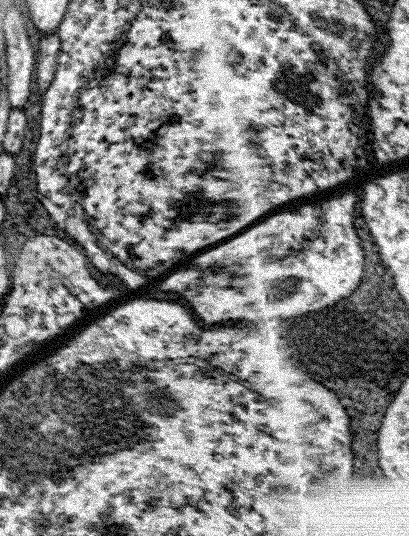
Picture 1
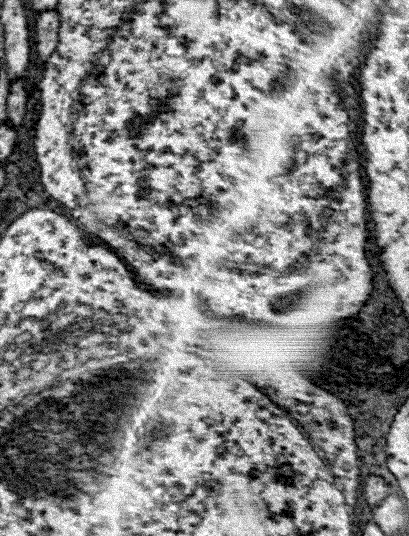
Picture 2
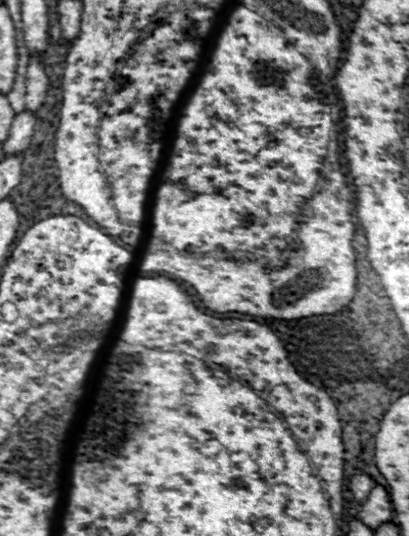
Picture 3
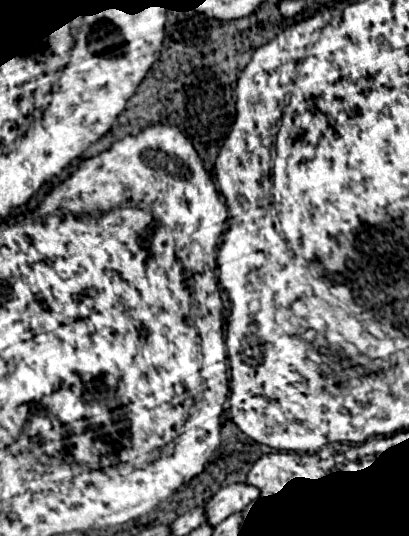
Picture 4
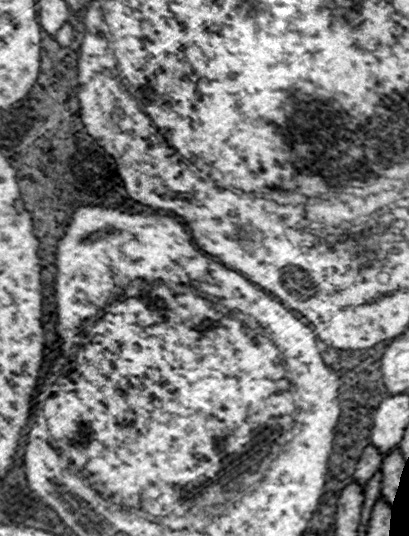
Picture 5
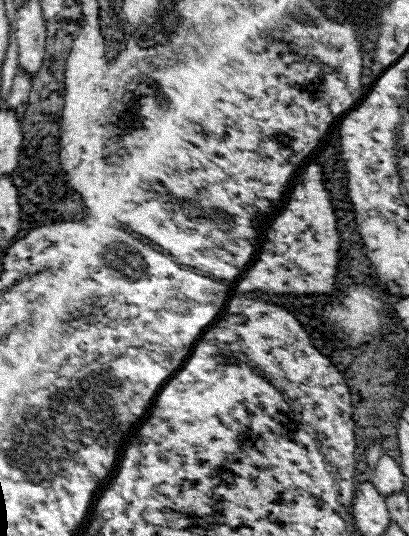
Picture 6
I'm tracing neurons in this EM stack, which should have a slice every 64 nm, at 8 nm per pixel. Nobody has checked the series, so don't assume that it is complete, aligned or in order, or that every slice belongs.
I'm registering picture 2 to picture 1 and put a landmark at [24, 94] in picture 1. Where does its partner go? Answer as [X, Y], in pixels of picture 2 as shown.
[20, 83]

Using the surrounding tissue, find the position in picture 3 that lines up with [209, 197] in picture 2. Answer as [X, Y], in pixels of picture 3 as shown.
[188, 184]

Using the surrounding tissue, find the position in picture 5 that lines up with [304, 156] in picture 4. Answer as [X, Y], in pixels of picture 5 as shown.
[189, 118]

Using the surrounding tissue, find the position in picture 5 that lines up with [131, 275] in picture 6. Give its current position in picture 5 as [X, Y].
[290, 268]

